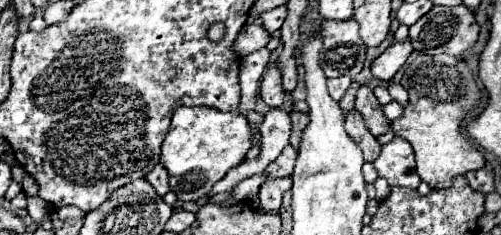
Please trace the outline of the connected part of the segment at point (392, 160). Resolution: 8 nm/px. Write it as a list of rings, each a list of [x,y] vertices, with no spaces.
[[[396,136],[392,142],[382,146],[380,158],[374,162],[378,174],[388,180],[388,184],[394,186],[408,186],[418,188],[420,176],[416,172],[416,156],[414,148],[408,140]]]

